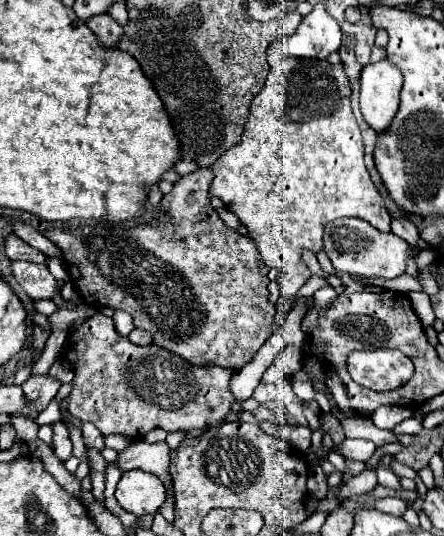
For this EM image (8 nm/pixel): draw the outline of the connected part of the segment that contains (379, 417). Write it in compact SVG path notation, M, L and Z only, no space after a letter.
M379 407L371 419L379 429L393 429L401 421L413 417L413 409L409 407Z

